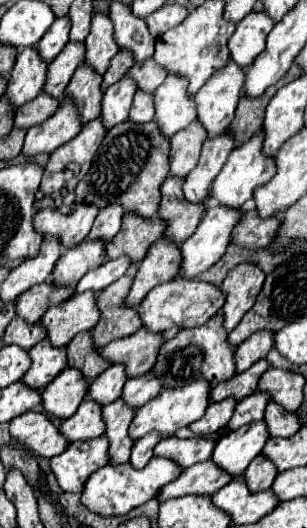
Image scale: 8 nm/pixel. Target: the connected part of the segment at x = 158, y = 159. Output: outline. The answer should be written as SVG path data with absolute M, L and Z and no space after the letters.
M125 121L109 129L89 173L75 189L75 203L107 207L119 203L125 211L135 211L145 219L157 213L161 203L161 183L169 175L169 139L157 131L157 123Z

